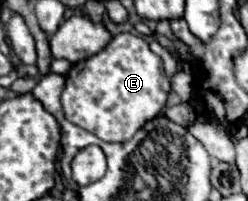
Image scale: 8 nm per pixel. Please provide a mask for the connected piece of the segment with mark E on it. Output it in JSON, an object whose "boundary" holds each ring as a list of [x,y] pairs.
{"boundary":[[[118,34],[90,60],[74,64],[66,76],[62,106],[66,118],[96,134],[104,142],[130,140],[152,116],[166,106],[162,82],[162,58],[154,54],[148,42],[136,34]]]}

